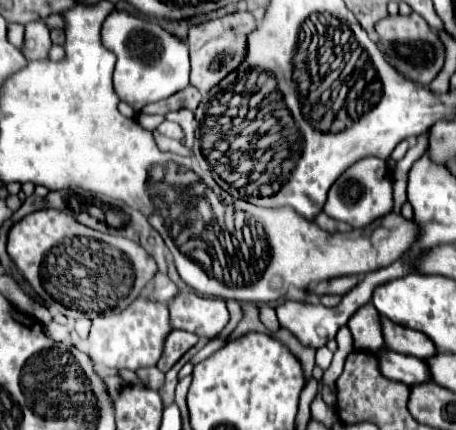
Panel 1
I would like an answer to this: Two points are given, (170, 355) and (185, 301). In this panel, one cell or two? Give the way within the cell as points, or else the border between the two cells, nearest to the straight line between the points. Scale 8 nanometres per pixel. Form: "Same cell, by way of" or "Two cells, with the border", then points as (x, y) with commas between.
Two cells, with the border (173, 329), (191, 332), (199, 337)

